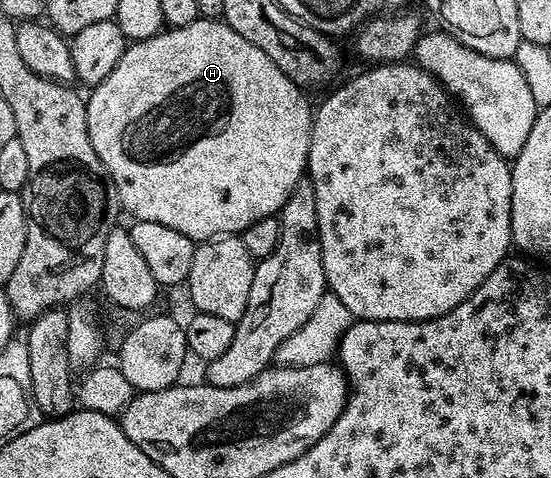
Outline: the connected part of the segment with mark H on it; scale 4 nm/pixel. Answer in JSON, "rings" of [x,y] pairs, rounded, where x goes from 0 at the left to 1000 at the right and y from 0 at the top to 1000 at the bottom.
{"rings":[[[365,38],[345,46],[345,54],[305,59],[270,84],[234,90],[214,138],[207,138],[194,163],[183,176],[172,178],[165,192],[167,203],[158,203],[156,209],[163,297],[187,339],[189,354],[196,358],[196,372],[203,379],[209,408],[221,435],[225,425],[227,439],[241,444],[247,460],[294,464],[294,473],[309,473],[309,481],[338,490],[338,498],[350,506],[441,490],[461,464],[503,450],[537,400],[559,349],[568,220],[559,220],[559,209],[552,203],[557,199],[544,178],[535,176],[512,146],[505,146],[505,138],[497,138],[497,130],[481,109],[468,105],[461,88],[446,88],[446,79],[439,79],[439,71],[432,71],[416,50],[407,48],[405,40]]]}

